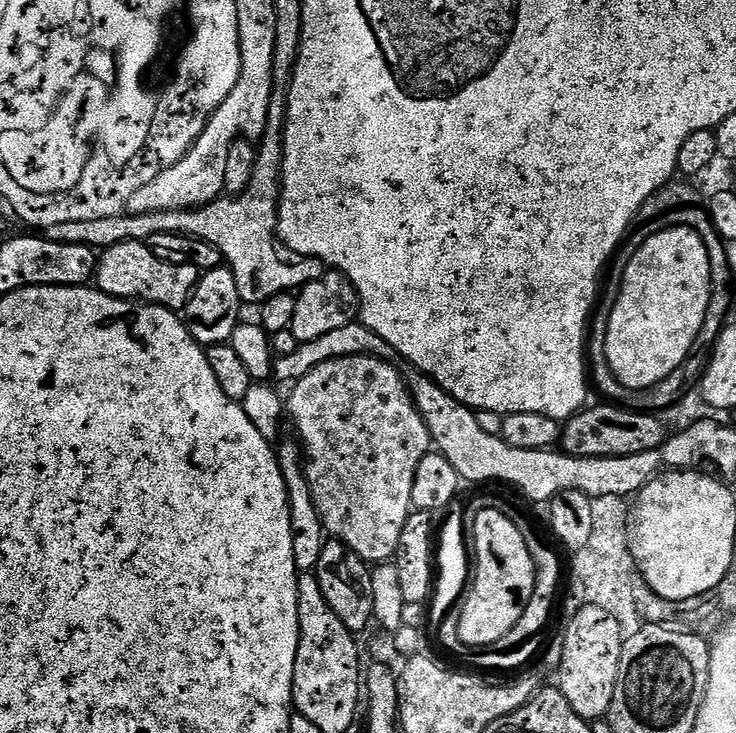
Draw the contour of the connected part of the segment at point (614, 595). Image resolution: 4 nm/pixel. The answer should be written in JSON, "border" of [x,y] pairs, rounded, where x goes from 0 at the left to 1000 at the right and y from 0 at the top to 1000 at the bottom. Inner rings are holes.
{"border":[[[845,677],[813,679],[804,683],[807,696],[807,723],[802,727],[802,739],[789,753],[781,754],[777,764],[777,808],[783,812],[783,824],[811,824],[826,831],[836,840],[851,846],[864,840],[867,814],[861,810],[867,771],[859,759],[859,733],[856,715],[842,709],[837,698],[848,698],[855,683]]]}

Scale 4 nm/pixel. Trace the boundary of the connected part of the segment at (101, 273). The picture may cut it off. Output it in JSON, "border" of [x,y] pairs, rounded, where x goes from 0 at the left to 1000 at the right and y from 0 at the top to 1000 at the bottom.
{"border":[[[173,327],[135,345],[128,382],[136,397],[151,404],[193,415],[213,415],[235,423],[250,423],[273,375],[272,367],[257,360],[220,357],[220,352],[215,352],[201,340],[200,332]]]}

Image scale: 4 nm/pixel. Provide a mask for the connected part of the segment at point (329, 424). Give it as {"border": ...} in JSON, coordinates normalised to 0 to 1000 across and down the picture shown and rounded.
{"border":[[[459,486],[438,499],[427,499],[427,505],[421,505],[421,510],[416,510],[416,516],[404,518],[395,525],[397,536],[389,540],[389,562],[393,569],[397,566],[397,578],[402,583],[404,589],[401,593],[410,607],[413,645],[418,649],[429,694],[435,697],[435,705],[440,708],[442,727],[447,733],[462,737],[470,745],[476,745],[476,750],[481,750],[481,756],[486,756],[505,772],[531,765],[537,760],[541,739],[546,734],[546,723],[561,697],[560,670],[568,630],[573,630],[573,625],[588,610],[587,593],[582,591],[579,576],[565,557],[558,535],[554,533],[550,509],[548,506],[543,509],[537,502],[538,499],[534,492],[515,491],[511,486]]]}

